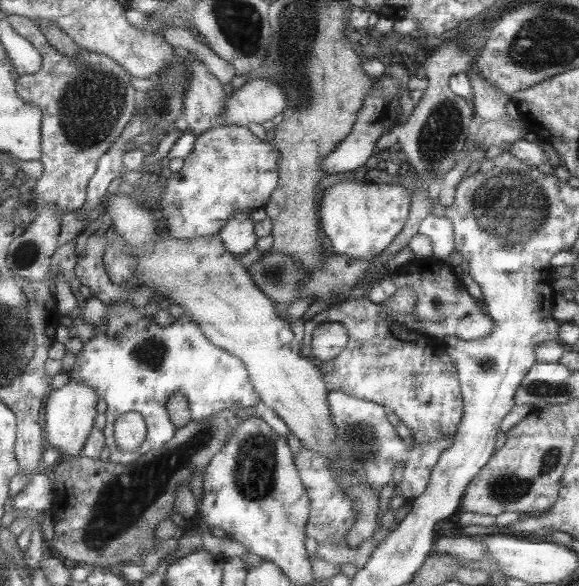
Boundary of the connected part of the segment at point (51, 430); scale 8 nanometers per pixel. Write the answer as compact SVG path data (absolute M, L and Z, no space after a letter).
M72 381L64 388L54 390L46 409L45 430L47 430L49 445L56 447L61 456L64 454L75 457L83 455L89 436L92 435L96 427L97 416L99 415L99 411L97 411L99 399L97 390L81 381Z

